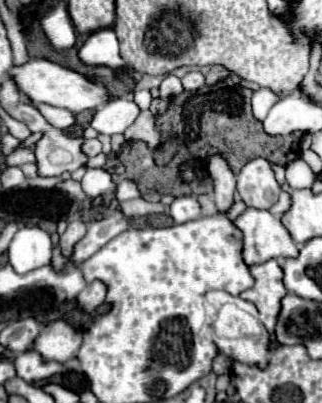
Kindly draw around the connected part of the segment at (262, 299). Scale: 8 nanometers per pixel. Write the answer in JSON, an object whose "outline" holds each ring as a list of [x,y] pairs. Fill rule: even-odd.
{"outline":[[[270,259],[266,263],[252,265],[250,273],[254,277],[254,287],[240,293],[240,297],[256,305],[262,323],[266,323],[272,333],[278,317],[278,303],[282,295],[286,295],[286,289],[282,285],[282,269],[274,259]]]}

